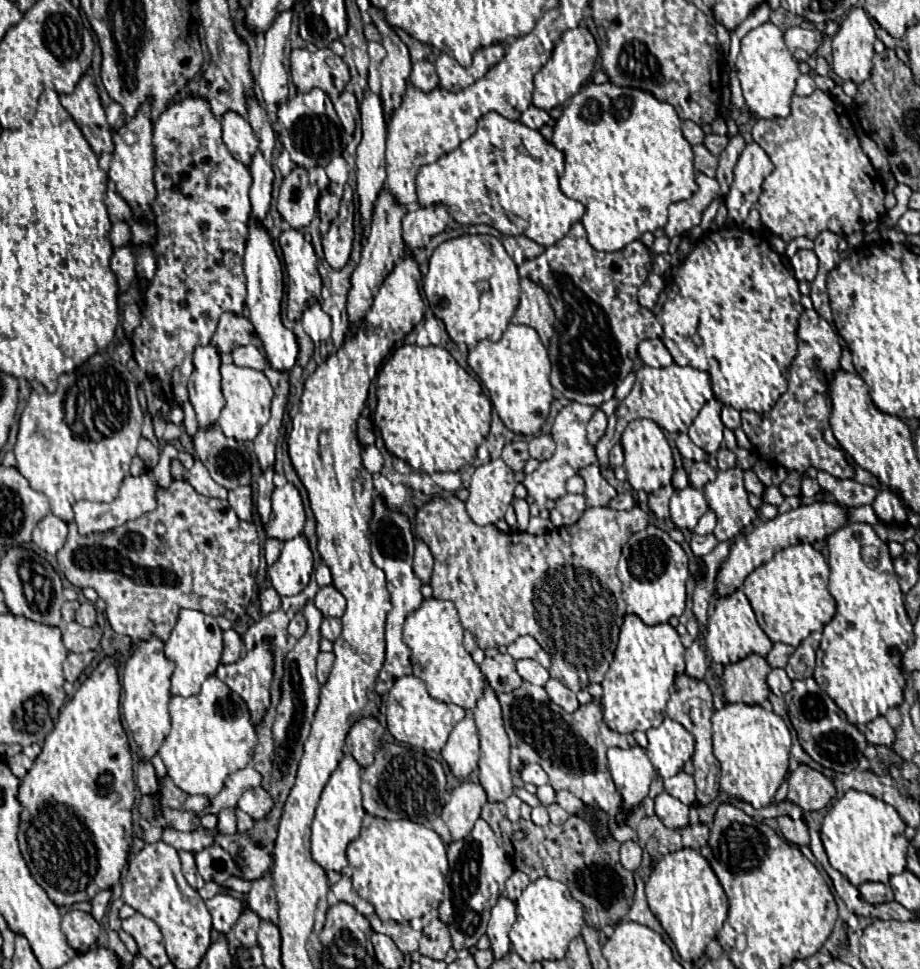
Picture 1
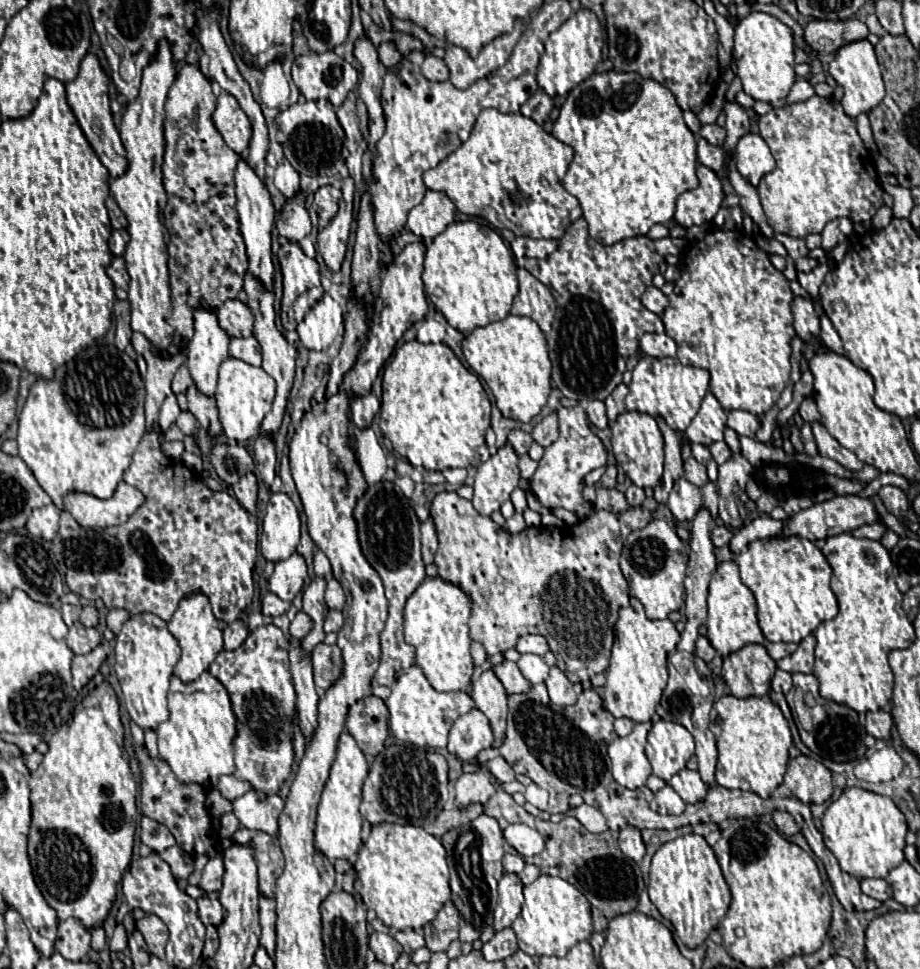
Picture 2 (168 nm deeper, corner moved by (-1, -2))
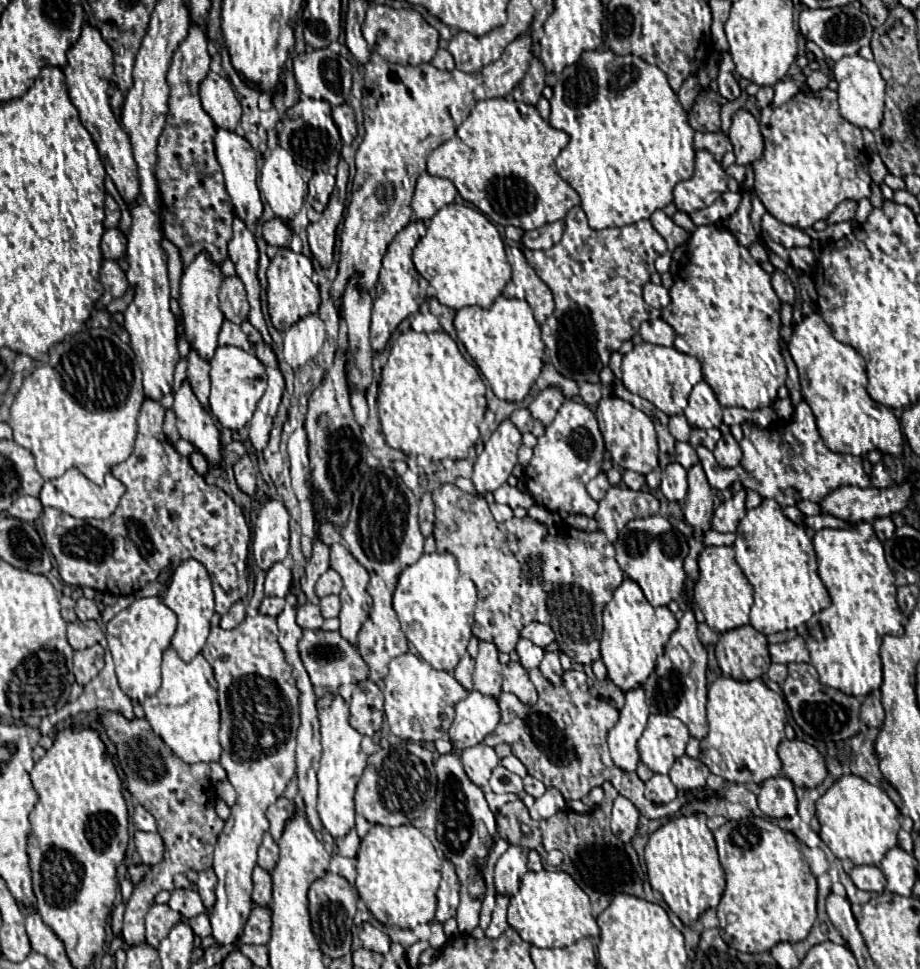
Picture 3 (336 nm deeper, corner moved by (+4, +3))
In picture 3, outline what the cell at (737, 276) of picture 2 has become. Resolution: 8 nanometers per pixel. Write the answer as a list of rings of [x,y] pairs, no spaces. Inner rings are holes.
[[[715,223],[697,227],[691,233],[687,251],[689,263],[673,277],[673,287],[669,289],[671,303],[661,311],[663,321],[675,331],[675,349],[699,359],[703,381],[713,385],[717,401],[721,401],[723,407],[743,407],[749,411],[769,407],[777,397],[777,389],[787,379],[779,345],[781,301],[771,287],[771,275],[765,273],[749,251],[737,243],[729,229]]]

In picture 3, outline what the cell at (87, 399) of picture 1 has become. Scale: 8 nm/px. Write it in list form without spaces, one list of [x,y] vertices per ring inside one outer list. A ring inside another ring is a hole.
[[[85,327],[83,331],[53,345],[47,363],[39,365],[23,379],[23,385],[11,405],[9,427],[13,429],[13,441],[33,453],[37,473],[41,473],[45,481],[57,479],[67,469],[75,467],[95,485],[103,485],[103,477],[111,471],[111,467],[133,453],[137,417],[143,401],[145,393],[141,385],[141,369],[131,347],[111,329]]]

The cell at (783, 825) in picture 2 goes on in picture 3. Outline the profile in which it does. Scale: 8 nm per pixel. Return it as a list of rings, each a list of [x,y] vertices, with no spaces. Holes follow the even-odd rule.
[[[785,777],[763,781],[757,801],[759,801],[759,809],[771,819],[792,817],[797,814],[798,803],[793,791],[793,783]]]

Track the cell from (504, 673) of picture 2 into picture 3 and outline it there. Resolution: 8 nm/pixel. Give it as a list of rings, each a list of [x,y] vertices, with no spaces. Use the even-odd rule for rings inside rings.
[[[509,661],[503,665],[503,691],[509,691],[517,697],[521,697],[523,703],[535,703],[537,701],[537,691],[533,683],[529,681],[527,669],[523,669],[521,663]]]

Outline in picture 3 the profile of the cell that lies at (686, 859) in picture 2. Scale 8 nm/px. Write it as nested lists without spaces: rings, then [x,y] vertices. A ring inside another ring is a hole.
[[[695,813],[689,817],[675,817],[657,829],[647,841],[645,865],[651,887],[663,895],[663,901],[683,925],[693,925],[707,909],[719,905],[725,891],[725,875],[705,815]]]

